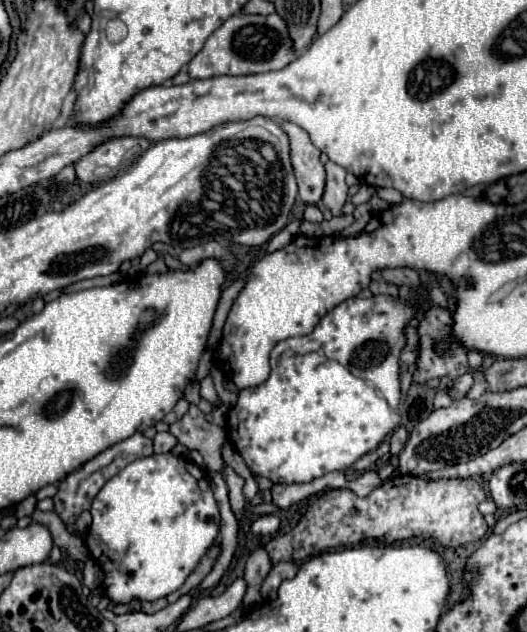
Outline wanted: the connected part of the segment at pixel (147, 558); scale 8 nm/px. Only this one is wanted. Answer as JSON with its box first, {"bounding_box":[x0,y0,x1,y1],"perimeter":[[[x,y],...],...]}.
{"bounding_box":[87,453,219,603],"perimeter":[[[173,453],[151,455],[129,463],[97,493],[91,515],[93,523],[87,531],[87,545],[105,571],[103,587],[113,603],[127,603],[131,599],[155,601],[173,593],[183,585],[185,577],[195,569],[219,533],[219,511],[205,473],[191,461],[175,457]]]}

